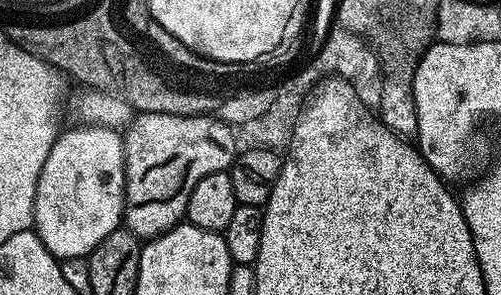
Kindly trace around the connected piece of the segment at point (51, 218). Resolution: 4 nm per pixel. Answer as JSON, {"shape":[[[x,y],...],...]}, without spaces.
{"shape":[[[88,123],[80,126],[82,129],[69,129],[60,134],[54,141],[51,151],[47,155],[47,163],[43,163],[43,171],[39,175],[39,183],[35,191],[35,207],[33,208],[33,223],[35,232],[39,239],[51,251],[51,255],[62,262],[75,261],[88,258],[97,245],[103,243],[105,239],[116,229],[122,228],[125,216],[125,143],[122,134],[116,128],[107,125],[90,125]]]}

